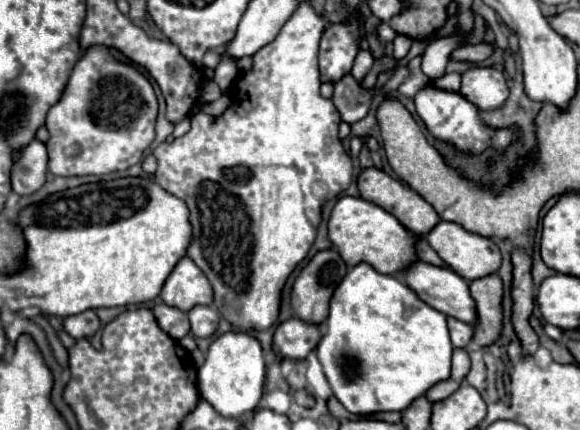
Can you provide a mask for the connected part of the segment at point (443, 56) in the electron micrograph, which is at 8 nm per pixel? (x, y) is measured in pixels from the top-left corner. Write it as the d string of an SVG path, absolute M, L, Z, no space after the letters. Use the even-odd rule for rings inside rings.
M446 37L446 39L434 39L422 53L422 73L434 81L446 73L446 63L450 59L450 53L460 45L462 37Z

